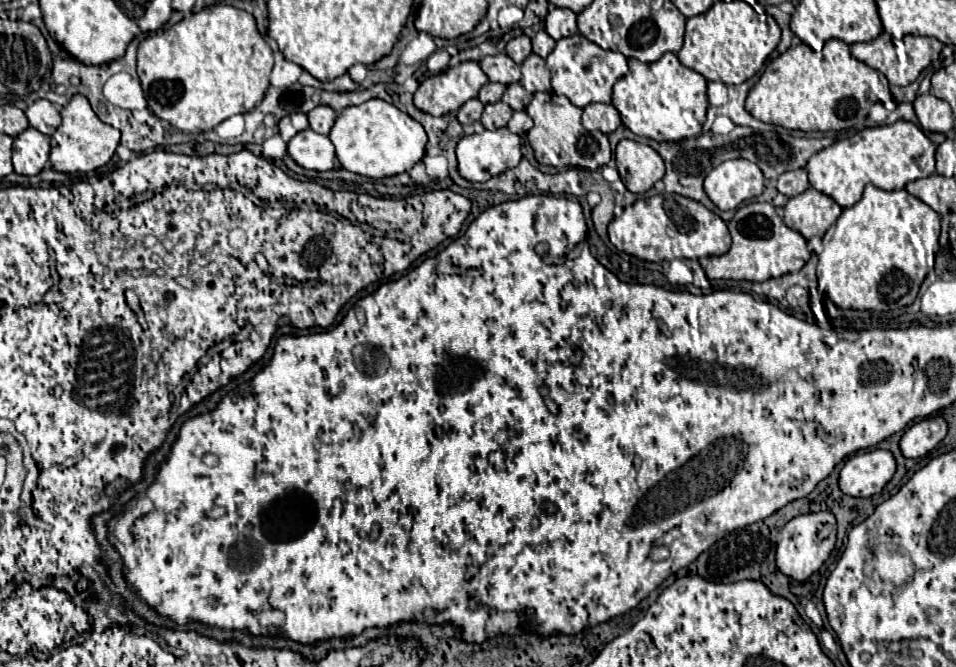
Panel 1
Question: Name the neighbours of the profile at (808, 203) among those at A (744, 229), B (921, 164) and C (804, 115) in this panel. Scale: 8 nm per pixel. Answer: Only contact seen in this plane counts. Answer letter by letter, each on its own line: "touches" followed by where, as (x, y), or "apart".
A: touches (790, 227)
B: touches (827, 195)
C: apart

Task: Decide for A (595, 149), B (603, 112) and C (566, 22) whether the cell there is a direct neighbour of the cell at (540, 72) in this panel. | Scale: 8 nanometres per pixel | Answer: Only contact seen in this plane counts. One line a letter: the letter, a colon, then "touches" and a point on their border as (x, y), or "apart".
A: touches (542, 91)
B: apart
C: apart

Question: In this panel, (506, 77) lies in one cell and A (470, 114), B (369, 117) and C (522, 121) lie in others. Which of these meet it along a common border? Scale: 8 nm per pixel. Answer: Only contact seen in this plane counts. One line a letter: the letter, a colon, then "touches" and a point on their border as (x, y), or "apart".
A: apart
B: apart
C: apart

